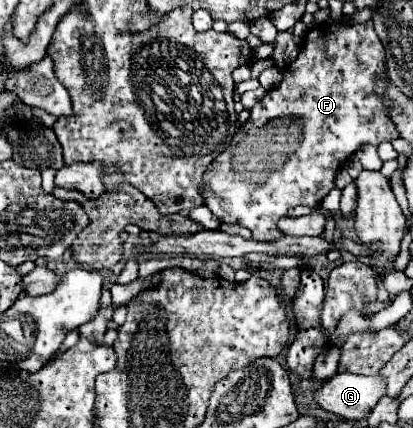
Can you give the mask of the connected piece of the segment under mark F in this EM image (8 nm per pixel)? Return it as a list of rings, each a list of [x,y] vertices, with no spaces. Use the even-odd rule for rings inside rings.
[[[365,22],[365,24],[327,24],[325,28],[311,28],[305,36],[305,46],[303,50],[299,52],[297,60],[291,62],[289,66],[297,66],[297,68],[287,68],[289,72],[283,74],[283,80],[279,82],[277,88],[269,90],[253,108],[251,108],[251,116],[249,120],[239,128],[239,132],[233,136],[233,142],[231,146],[217,156],[217,160],[213,160],[213,166],[205,172],[205,178],[203,178],[203,204],[223,222],[223,224],[241,224],[245,228],[251,230],[253,234],[253,240],[257,242],[273,242],[277,238],[281,238],[281,230],[277,230],[277,222],[281,220],[281,216],[287,216],[287,210],[289,208],[295,208],[299,204],[305,204],[305,206],[319,206],[319,200],[323,200],[329,190],[335,186],[335,174],[337,174],[337,168],[341,168],[363,144],[373,144],[377,146],[379,142],[383,140],[395,140],[397,138],[397,130],[391,122],[391,118],[387,116],[387,110],[385,110],[385,102],[381,102],[379,96],[375,96],[375,76],[379,74],[385,74],[385,50],[383,50],[383,44],[373,28],[373,22]]]

